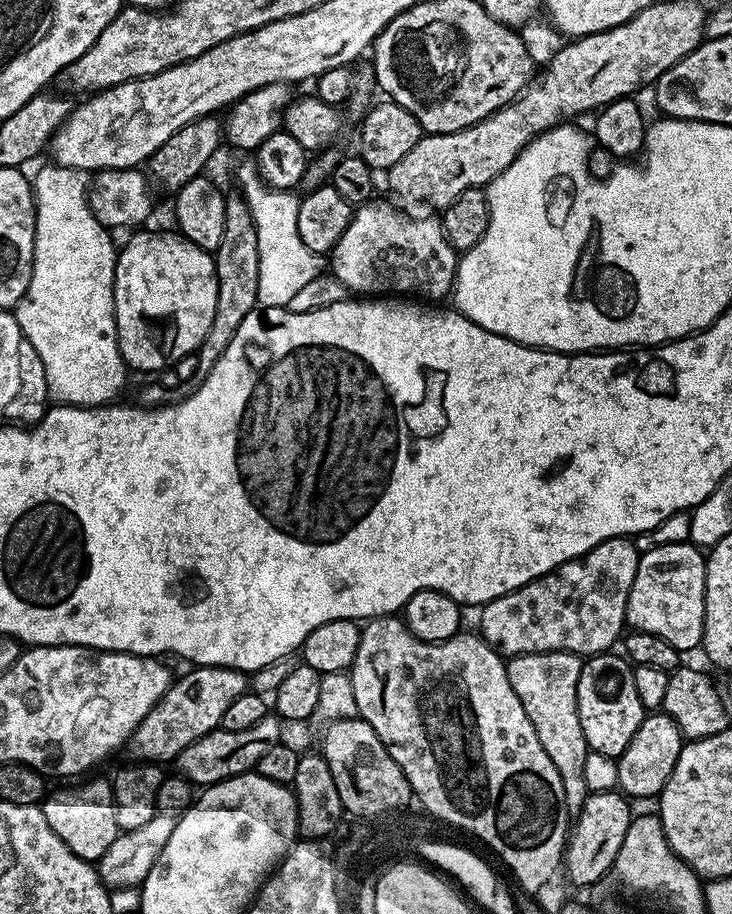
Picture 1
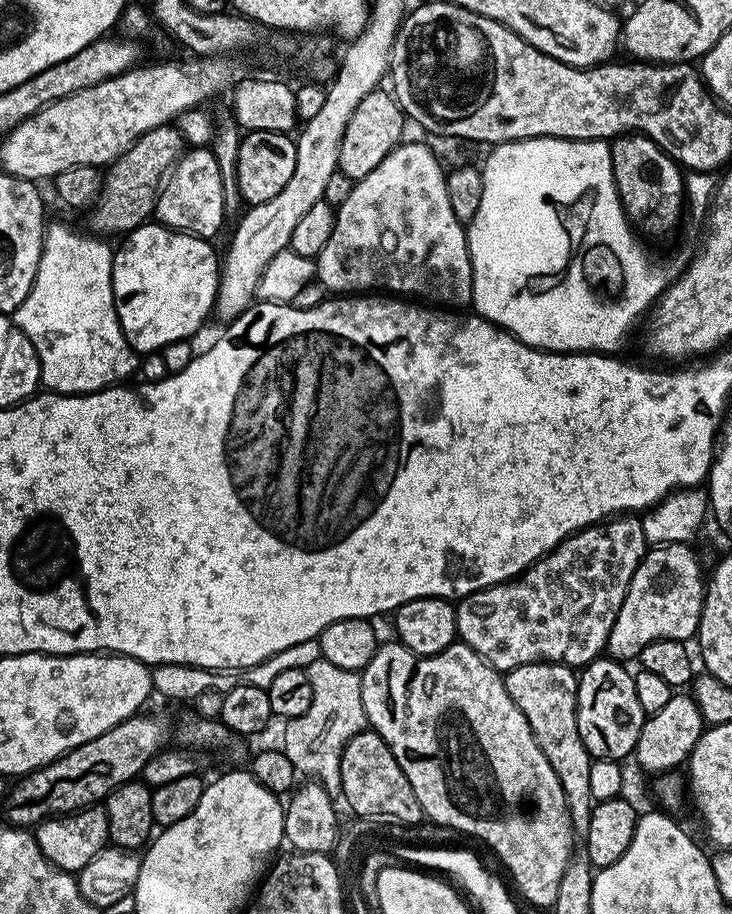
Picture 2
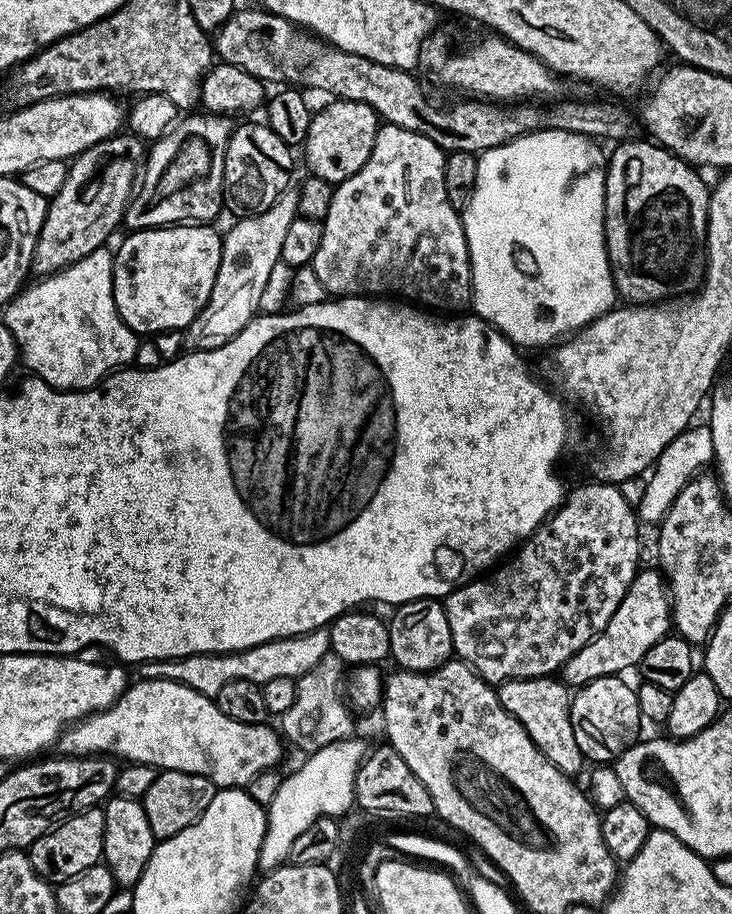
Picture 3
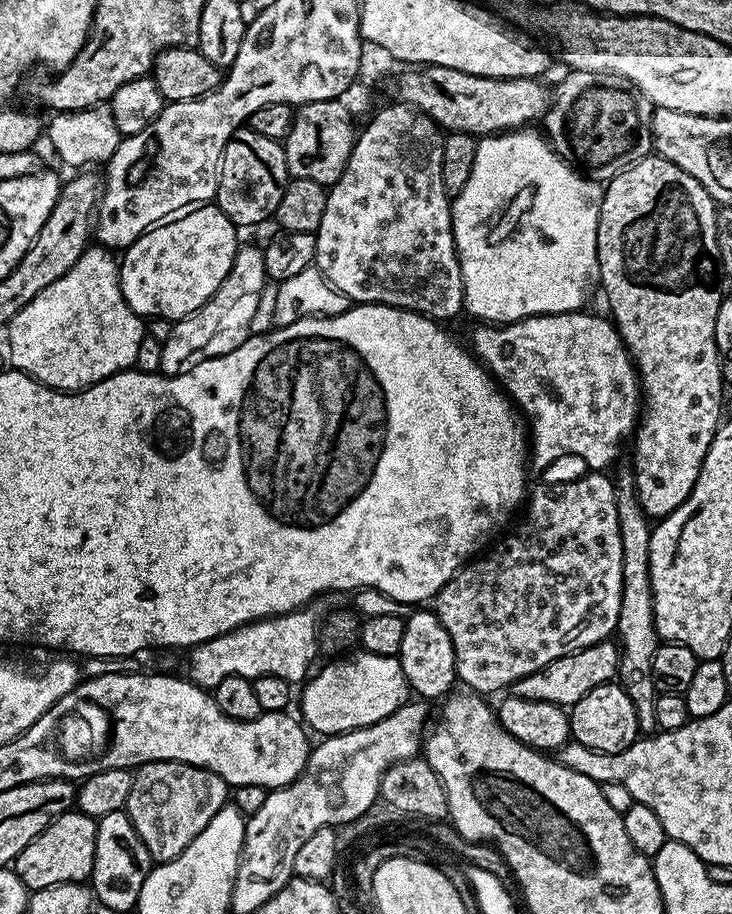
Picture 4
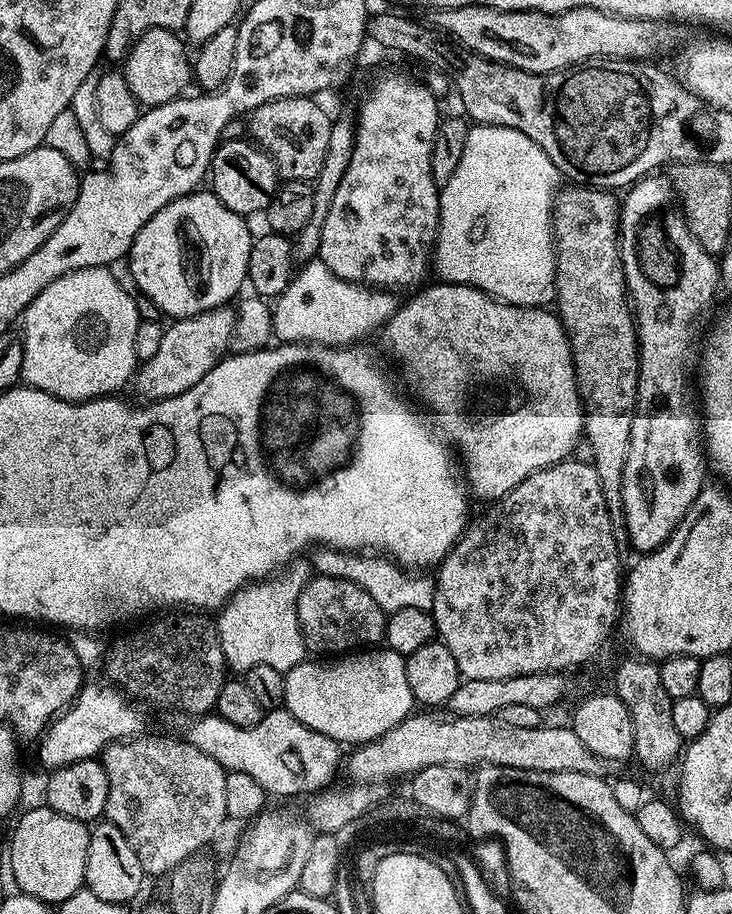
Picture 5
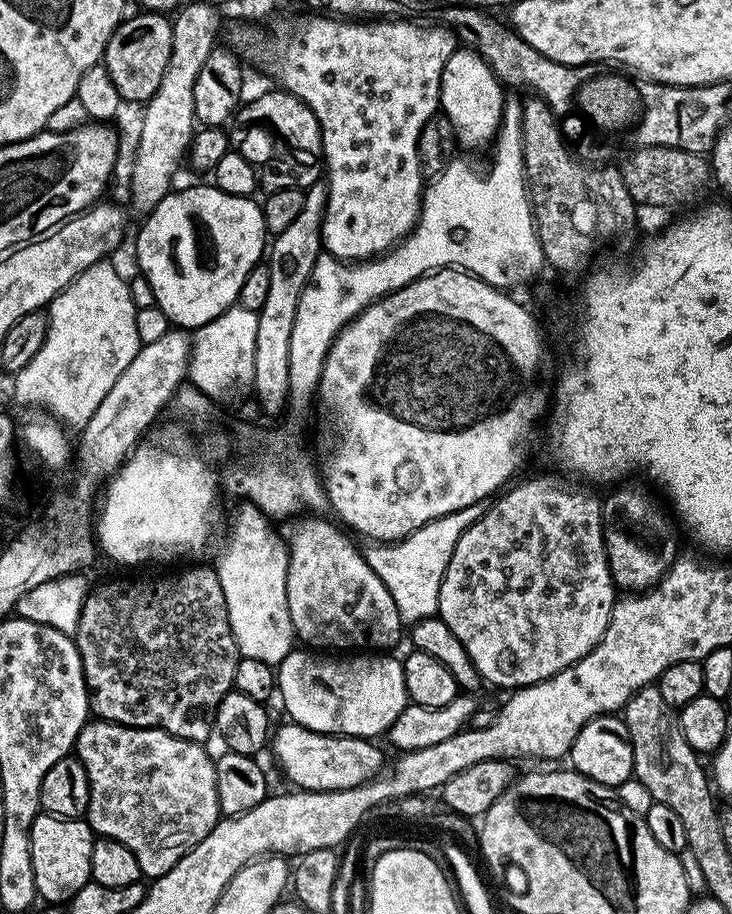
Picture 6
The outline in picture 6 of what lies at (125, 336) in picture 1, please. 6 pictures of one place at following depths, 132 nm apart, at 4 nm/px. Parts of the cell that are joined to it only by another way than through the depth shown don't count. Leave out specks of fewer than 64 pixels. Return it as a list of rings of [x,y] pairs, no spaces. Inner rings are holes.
[[[215,186],[176,191],[169,191],[168,196],[143,217],[144,225],[136,236],[136,264],[140,267],[137,268],[139,275],[144,276],[146,282],[150,282],[150,290],[154,290],[156,308],[164,311],[165,318],[173,320],[177,329],[195,330],[239,301],[246,274],[261,263],[266,252],[264,209],[255,204],[251,195],[235,196]]]

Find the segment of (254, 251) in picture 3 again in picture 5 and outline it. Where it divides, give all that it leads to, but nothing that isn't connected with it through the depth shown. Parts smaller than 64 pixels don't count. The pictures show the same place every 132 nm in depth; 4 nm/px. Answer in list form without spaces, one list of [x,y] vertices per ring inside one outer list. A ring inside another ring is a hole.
[[[232,306],[212,308],[196,316],[185,316],[172,324],[160,336],[156,349],[148,361],[141,363],[134,373],[134,385],[145,401],[165,400],[190,390],[208,373],[216,361],[223,360],[232,343],[236,310]]]

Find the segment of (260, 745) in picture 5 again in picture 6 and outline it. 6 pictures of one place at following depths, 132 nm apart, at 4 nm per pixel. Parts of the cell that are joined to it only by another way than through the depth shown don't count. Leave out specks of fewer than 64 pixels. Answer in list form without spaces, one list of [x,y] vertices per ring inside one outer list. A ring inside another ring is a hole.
[[[295,722],[275,729],[270,740],[270,752],[276,755],[289,785],[306,792],[333,792],[362,786],[381,775],[384,756],[371,739],[363,736],[341,736],[330,732],[315,732]]]

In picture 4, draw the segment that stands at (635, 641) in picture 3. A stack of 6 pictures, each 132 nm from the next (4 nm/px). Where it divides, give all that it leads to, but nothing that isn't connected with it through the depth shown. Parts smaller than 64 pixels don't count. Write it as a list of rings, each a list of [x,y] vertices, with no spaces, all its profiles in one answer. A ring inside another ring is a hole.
[[[611,639],[598,642],[589,648],[578,650],[569,656],[554,658],[550,666],[542,666],[526,678],[518,678],[510,685],[511,695],[518,698],[530,698],[530,702],[550,702],[561,706],[577,704],[590,690],[603,684],[613,683],[620,671],[620,649]]]

